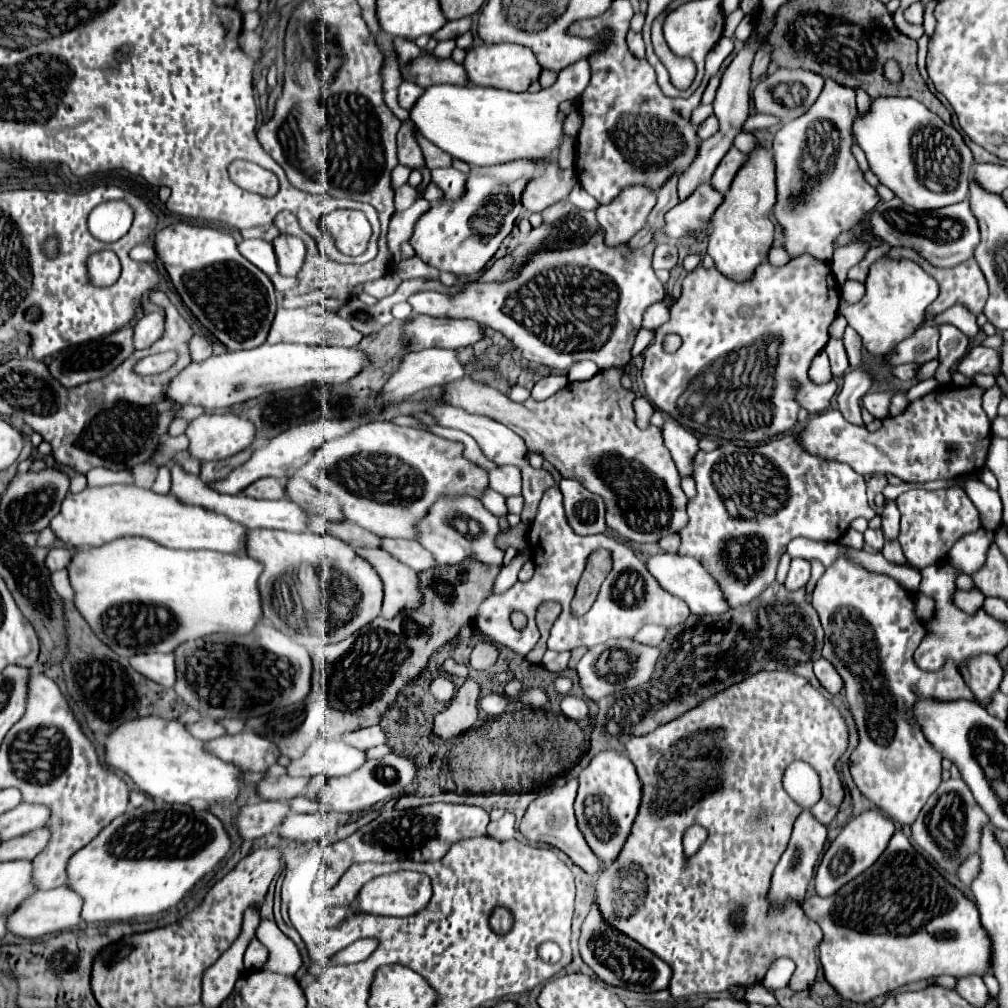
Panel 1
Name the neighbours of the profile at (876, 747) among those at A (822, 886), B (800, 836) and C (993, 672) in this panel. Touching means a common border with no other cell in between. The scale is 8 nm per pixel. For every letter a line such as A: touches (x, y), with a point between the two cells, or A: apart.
A: touches (884, 814)
B: apart
C: touches (967, 684)

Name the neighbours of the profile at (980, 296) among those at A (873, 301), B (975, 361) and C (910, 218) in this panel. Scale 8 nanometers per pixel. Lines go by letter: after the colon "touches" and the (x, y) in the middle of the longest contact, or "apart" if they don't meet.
A: touches (925, 272)
B: apart
C: touches (927, 259)

